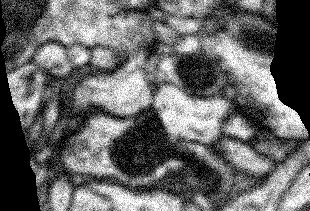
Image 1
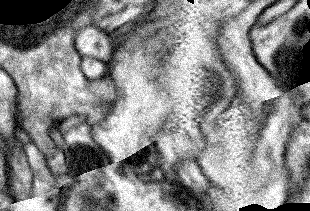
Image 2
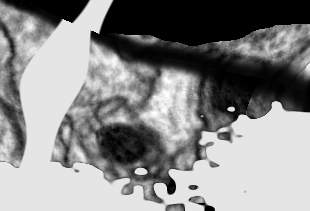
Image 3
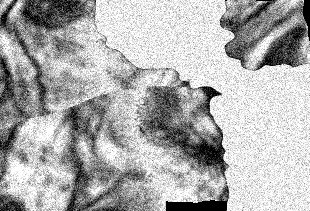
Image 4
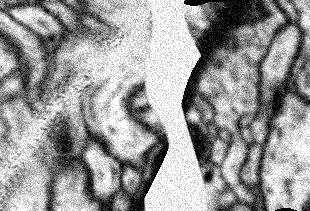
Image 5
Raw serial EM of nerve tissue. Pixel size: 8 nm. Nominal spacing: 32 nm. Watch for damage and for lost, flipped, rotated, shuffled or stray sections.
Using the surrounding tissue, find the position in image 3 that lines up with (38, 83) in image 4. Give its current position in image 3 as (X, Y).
(10, 66)

